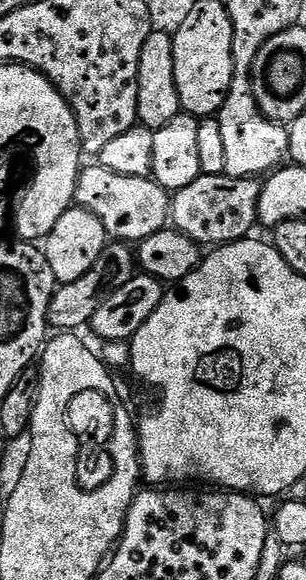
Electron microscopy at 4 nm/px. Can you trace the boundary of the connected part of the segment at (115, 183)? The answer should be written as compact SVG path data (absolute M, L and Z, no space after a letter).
M93 163L89 169L88 166L81 168L80 178L76 184L75 204L79 208L98 215L98 219L102 219L102 227L108 232L109 238L116 243L139 243L145 241L150 235L169 228L172 216L172 200L169 190L162 188L151 177L118 175L99 163Z

